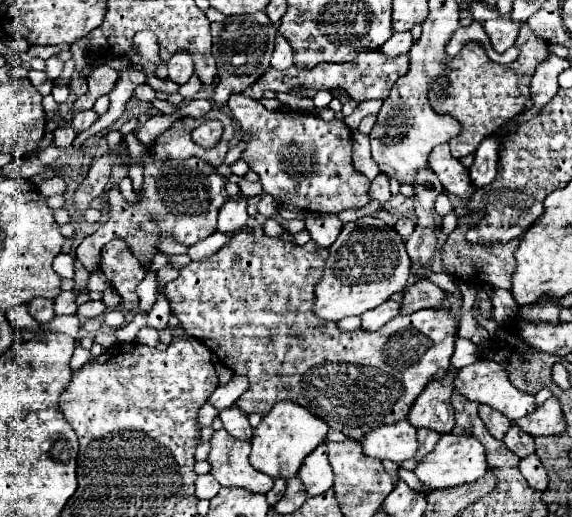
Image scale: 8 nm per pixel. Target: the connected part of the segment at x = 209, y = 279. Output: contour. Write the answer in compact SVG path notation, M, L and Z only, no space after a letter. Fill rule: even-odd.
M250 221L238 233L230 235L220 251L182 267L178 279L166 283L166 297L172 313L190 335L206 343L220 363L236 375L250 379L250 389L236 401L242 411L264 415L278 401L296 401L326 421L330 429L356 439L384 423L406 419L408 409L432 375L442 367L450 367L450 357L456 349L458 319L440 307L398 315L378 331L340 331L336 323L318 319L312 313L314 287L322 277L326 259L328 249L318 247L314 241L300 247L292 239L268 235L254 239L254 223Z

